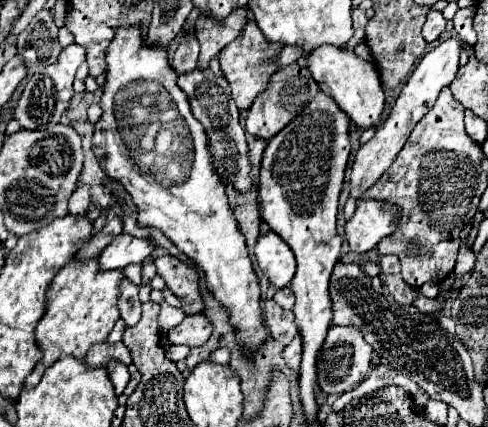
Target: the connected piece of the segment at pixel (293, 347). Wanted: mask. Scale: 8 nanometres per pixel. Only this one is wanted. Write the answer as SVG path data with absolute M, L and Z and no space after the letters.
M299 335L285 347L285 351L283 351L283 357L285 357L285 361L287 361L287 365L293 369L293 371L297 371L299 369L299 365L301 365L301 353L303 353L303 345L301 345L303 341L299 341Z

